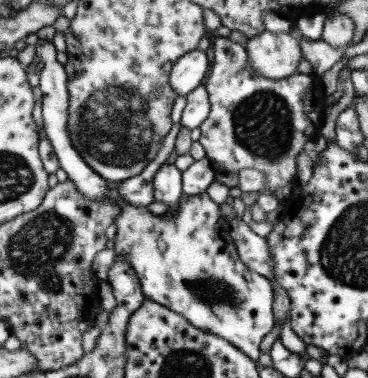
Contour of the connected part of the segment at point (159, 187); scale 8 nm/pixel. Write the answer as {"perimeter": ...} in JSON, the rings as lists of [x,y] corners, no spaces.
{"perimeter":[[[162,164],[154,174],[152,200],[170,208],[178,204],[182,195],[180,170],[173,164]]]}

